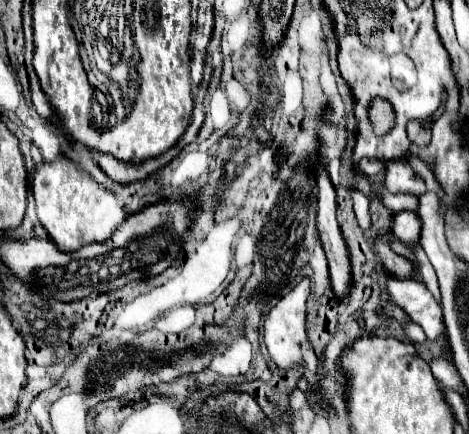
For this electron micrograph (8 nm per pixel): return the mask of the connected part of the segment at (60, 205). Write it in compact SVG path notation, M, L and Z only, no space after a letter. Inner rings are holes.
M62 154L54 162L36 164L32 174L32 194L36 200L40 224L64 252L80 250L92 242L106 242L112 238L114 230L120 228L130 216L124 210L124 204L110 190L102 188L88 172L78 168L70 158ZM100 230L112 230L112 234L100 234Z

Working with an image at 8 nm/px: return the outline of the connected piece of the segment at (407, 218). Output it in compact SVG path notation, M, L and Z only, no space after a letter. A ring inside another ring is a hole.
M396 212L392 218L392 234L404 244L412 244L420 238L420 220L414 212Z

